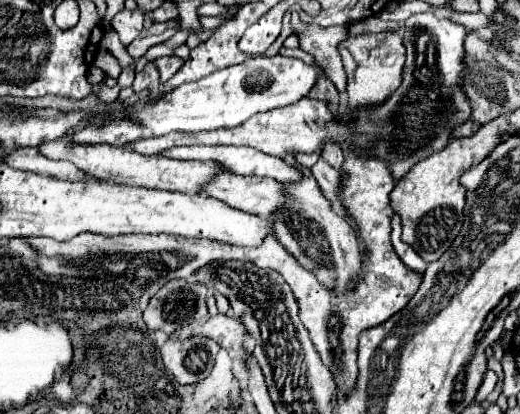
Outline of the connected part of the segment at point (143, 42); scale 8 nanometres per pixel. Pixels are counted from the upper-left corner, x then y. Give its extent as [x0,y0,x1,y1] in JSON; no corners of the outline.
[127,35,157,59]

